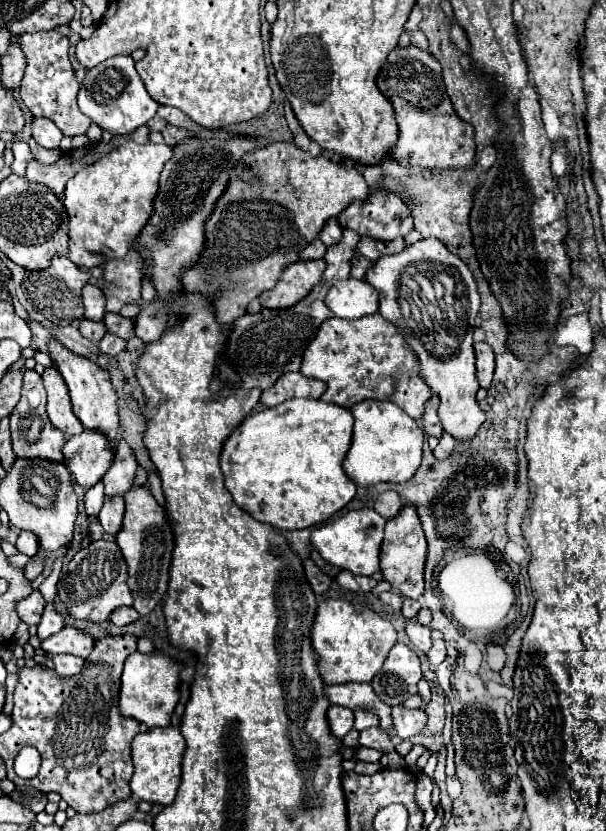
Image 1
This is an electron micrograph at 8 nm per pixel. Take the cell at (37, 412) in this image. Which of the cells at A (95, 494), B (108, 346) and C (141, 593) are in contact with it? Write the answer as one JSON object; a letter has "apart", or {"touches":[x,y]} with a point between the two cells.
{"A":"apart","B":"apart","C":"apart"}

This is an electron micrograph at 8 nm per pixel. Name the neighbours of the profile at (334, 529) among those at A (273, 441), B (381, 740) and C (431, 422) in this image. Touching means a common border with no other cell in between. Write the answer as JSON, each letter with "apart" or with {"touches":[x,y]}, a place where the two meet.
{"A":{"touches":[321,523]},"B":"apart","C":"apart"}

